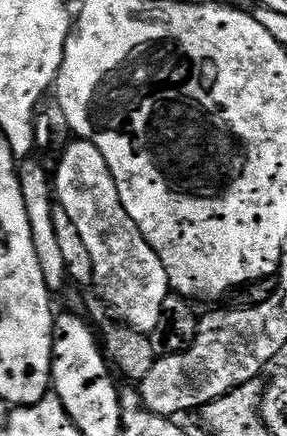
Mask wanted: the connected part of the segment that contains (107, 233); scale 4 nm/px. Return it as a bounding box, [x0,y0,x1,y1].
[55,140,171,334]

